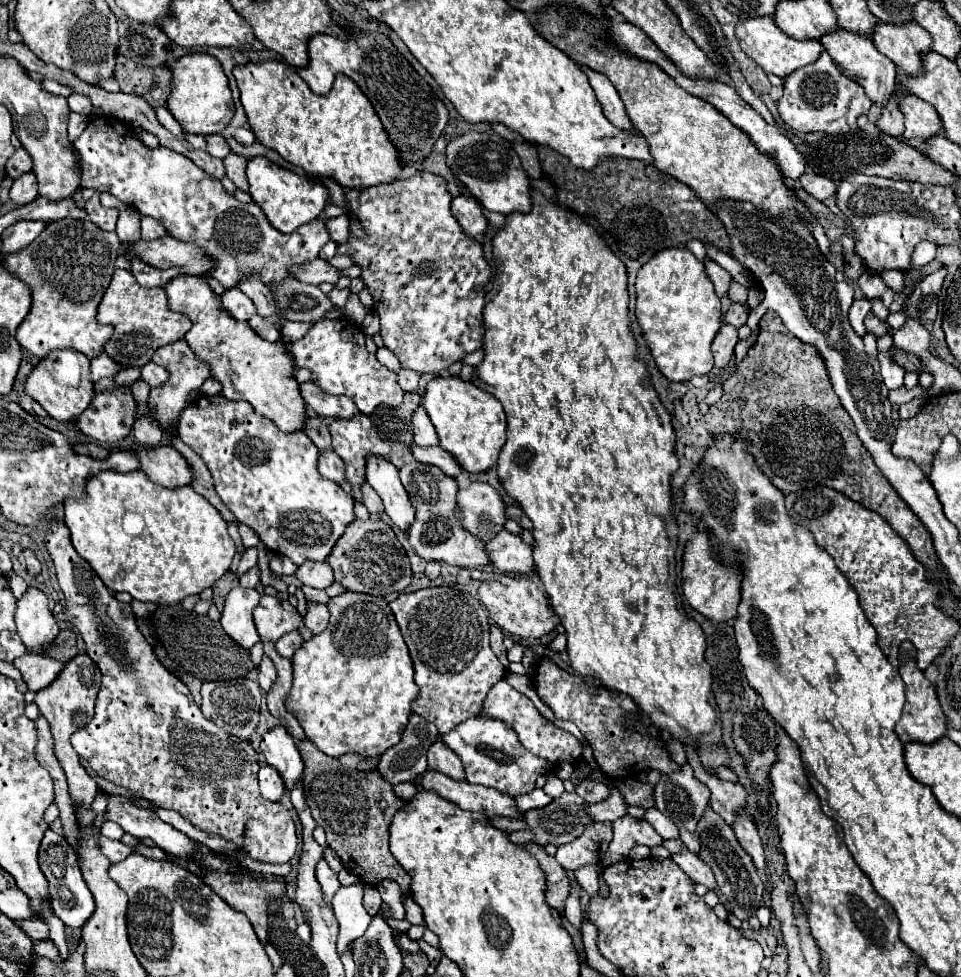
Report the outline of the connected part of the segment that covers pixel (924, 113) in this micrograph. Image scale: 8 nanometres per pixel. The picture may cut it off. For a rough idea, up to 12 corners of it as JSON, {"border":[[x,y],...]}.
{"border":[[918,97],[898,101],[906,139],[940,133],[936,109]]}

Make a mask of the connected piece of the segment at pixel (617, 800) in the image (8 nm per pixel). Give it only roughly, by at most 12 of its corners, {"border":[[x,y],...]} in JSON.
{"border":[[612,783],[602,803],[584,803],[594,821],[616,821],[628,811],[624,797]]}

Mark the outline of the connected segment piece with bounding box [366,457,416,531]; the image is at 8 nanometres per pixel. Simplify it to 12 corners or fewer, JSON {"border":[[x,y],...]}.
{"border":[[368,457],[366,481],[384,501],[400,531],[416,511],[398,469],[388,459]]}

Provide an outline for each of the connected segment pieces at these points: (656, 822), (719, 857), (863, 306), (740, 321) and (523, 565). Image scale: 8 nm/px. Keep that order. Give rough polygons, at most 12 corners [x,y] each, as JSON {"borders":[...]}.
{"borders":[[[648,809],[646,819],[662,839],[678,839],[678,827],[658,809]],[[710,807],[698,857],[730,913],[748,921],[764,883],[734,829]],[[872,299],[854,301],[848,321],[860,337],[866,333],[862,321],[872,309]],[[732,303],[724,315],[724,323],[734,327],[748,319],[746,307]],[[498,533],[486,549],[498,573],[530,575],[532,547]]]}

